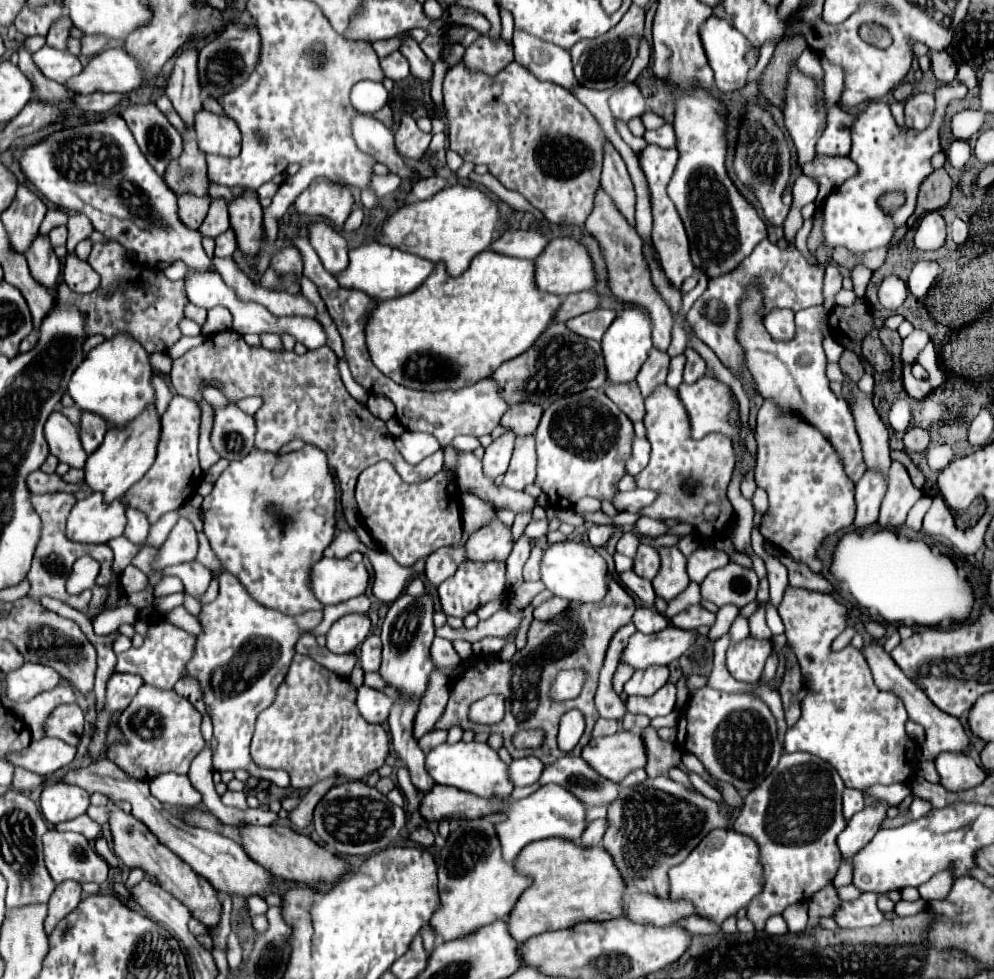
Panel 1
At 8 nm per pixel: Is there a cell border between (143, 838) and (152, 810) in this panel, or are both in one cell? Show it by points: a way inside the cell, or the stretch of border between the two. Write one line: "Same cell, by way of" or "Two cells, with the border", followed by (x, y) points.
Two cells, with the border (132, 812), (139, 821), (143, 821), (147, 825), (149, 831), (154, 833), (163, 845), (166, 845), (173, 853), (176, 853), (191, 866)

